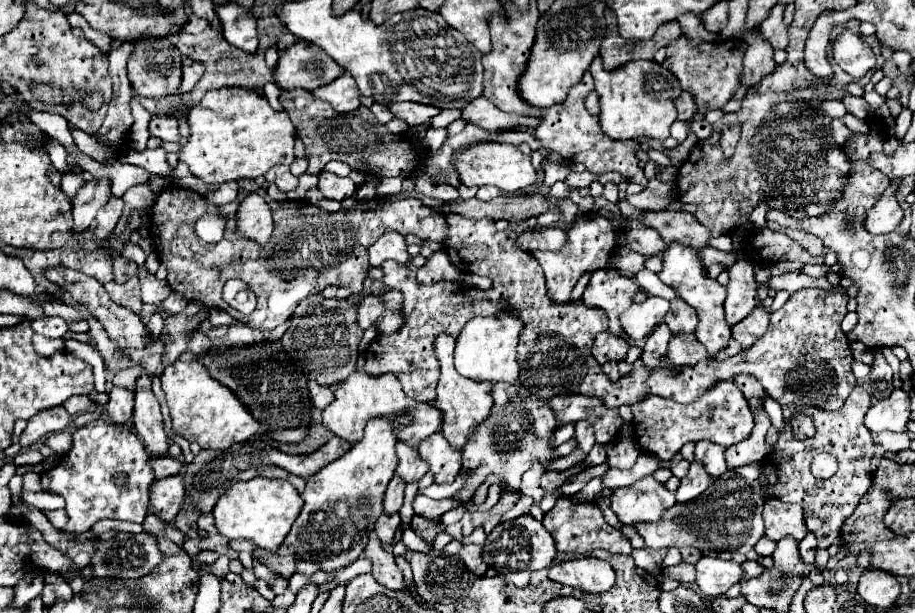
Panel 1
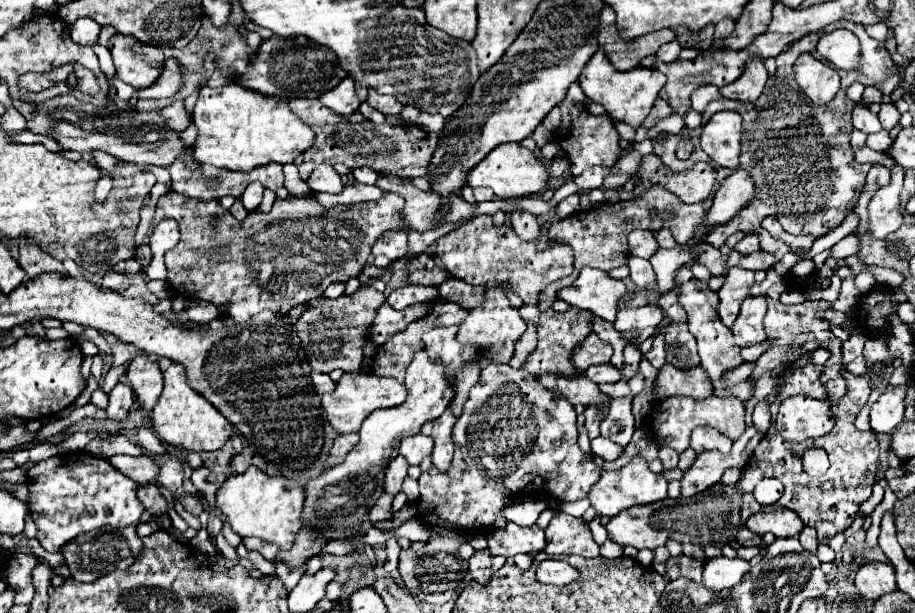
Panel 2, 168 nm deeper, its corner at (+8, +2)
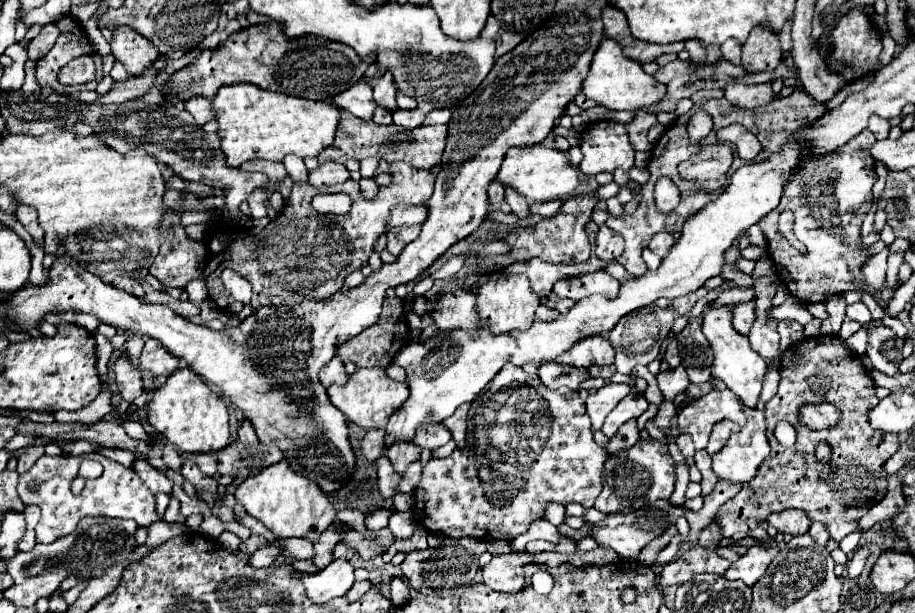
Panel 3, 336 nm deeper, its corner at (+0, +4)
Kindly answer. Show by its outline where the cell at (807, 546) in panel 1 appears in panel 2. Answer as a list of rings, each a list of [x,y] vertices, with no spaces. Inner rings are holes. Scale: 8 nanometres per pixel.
[[[804,527],[802,533],[800,533],[800,543],[806,551],[812,551],[816,553],[816,547],[818,547],[818,539],[816,539],[816,531],[812,531],[812,527]]]

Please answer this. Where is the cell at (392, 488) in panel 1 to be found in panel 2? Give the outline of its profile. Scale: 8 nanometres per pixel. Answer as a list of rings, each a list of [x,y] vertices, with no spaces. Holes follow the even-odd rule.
[[[398,455],[396,459],[392,459],[388,463],[388,467],[386,467],[386,483],[384,483],[386,493],[396,495],[400,491],[402,481],[406,477],[406,471],[408,471],[408,461],[402,455]]]

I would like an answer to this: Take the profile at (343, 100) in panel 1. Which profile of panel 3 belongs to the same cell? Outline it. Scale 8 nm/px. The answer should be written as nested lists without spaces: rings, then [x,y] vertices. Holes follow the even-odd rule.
[[[358,81],[350,89],[346,89],[344,93],[338,93],[334,97],[334,103],[364,121],[368,121],[372,117],[374,109],[378,107],[372,99],[372,87],[366,81]]]

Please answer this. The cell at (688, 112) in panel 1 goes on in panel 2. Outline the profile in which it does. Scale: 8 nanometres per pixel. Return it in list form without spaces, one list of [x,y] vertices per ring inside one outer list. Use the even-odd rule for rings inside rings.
[[[658,99],[656,103],[654,103],[654,107],[652,107],[652,111],[650,111],[650,119],[664,119],[664,117],[668,117],[668,115],[672,115],[674,111],[672,111],[672,107],[668,107],[668,105],[664,105],[664,101],[662,99]]]

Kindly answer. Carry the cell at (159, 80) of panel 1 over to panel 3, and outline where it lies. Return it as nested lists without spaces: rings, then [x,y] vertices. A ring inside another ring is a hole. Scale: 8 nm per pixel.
[[[130,27],[114,29],[110,47],[112,47],[116,61],[120,61],[126,67],[128,75],[132,77],[138,77],[140,73],[148,69],[148,65],[160,59],[158,49],[146,37],[132,31]]]

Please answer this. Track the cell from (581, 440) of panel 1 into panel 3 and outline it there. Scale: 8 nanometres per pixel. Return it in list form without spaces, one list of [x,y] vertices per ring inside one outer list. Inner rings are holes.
[[[628,393],[628,395],[626,395],[622,401],[618,401],[618,405],[608,413],[608,417],[606,417],[604,425],[602,425],[602,433],[604,433],[606,437],[612,437],[622,423],[626,423],[628,419],[640,417],[640,415],[646,411],[646,407],[648,407],[648,401],[646,401],[644,395],[640,395],[640,393]]]

